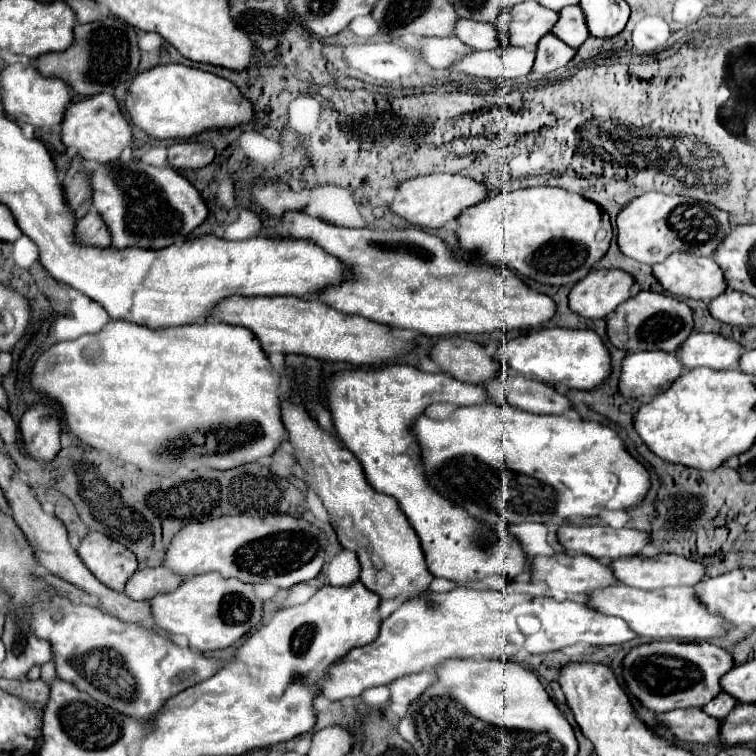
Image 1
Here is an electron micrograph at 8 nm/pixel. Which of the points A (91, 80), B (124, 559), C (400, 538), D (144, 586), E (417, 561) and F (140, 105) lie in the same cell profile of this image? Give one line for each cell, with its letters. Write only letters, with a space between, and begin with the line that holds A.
A
B
C E
D
F

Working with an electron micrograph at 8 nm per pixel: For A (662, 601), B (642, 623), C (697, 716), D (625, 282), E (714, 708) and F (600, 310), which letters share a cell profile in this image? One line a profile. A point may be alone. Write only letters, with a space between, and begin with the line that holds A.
A B
C
D F
E

